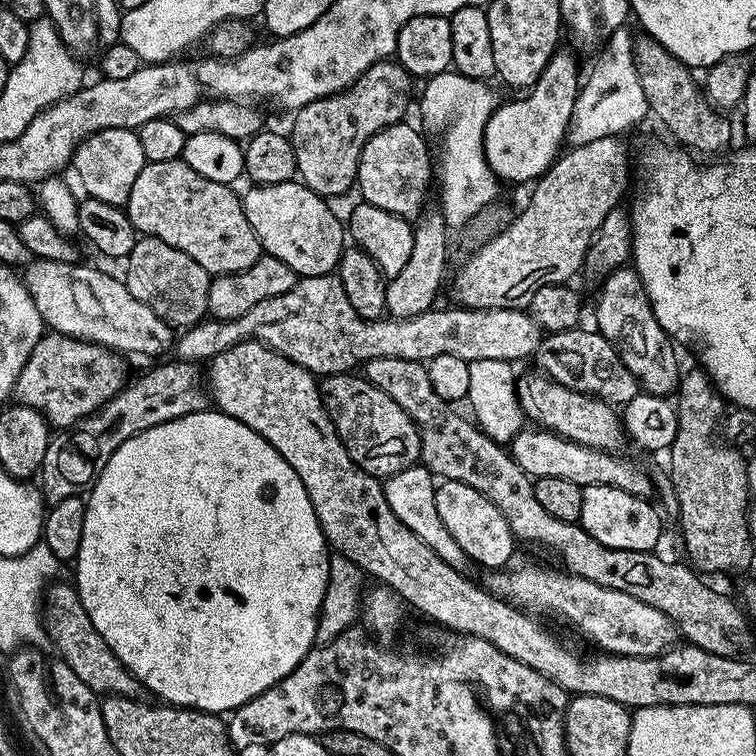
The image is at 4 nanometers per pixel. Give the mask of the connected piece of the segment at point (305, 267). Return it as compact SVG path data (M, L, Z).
M299 179L278 182L277 184L252 184L248 193L243 193L242 203L244 213L258 238L261 249L267 255L278 258L278 262L286 262L290 270L301 276L327 276L337 271L340 255L346 247L346 228L336 217L336 212L331 208L325 197L319 196L310 190Z

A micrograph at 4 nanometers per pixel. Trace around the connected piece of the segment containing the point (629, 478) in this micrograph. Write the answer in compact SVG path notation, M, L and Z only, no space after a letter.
M528 426L524 431L519 432L512 439L510 451L514 462L518 462L518 466L522 466L525 474L533 478L567 478L570 482L579 484L581 488L586 486L618 486L618 490L626 490L626 494L651 497L652 484L648 481L647 474L642 469L635 468L630 461L623 460L623 455L603 452L597 448L579 444L564 436L557 436L555 432L547 431L539 426Z

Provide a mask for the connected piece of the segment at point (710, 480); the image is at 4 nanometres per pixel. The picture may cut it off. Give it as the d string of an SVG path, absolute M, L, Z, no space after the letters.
M695 366L680 377L678 397L675 401L678 418L678 434L674 438L668 460L668 472L672 475L670 487L676 495L680 512L680 532L684 535L684 548L688 551L687 561L695 571L740 572L752 564L754 537L748 529L748 464L739 447L725 442L718 435L720 421L726 413L726 401L703 367Z

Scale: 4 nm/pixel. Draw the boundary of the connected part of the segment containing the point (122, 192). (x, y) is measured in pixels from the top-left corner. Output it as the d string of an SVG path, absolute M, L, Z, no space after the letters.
M103 128L97 132L91 132L72 155L71 171L76 171L80 184L85 188L87 195L98 202L110 202L110 206L124 208L130 198L130 190L138 174L142 174L146 161L142 154L142 142L138 142L138 131L131 128Z

